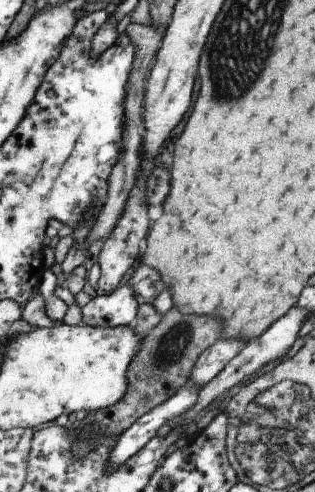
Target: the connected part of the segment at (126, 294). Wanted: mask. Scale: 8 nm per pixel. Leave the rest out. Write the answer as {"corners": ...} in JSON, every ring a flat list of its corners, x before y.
{"corners":[[126,283,110,293,92,296,80,307,82,324,90,327,131,327,137,306,133,291]]}

